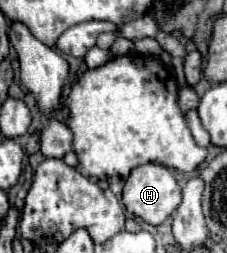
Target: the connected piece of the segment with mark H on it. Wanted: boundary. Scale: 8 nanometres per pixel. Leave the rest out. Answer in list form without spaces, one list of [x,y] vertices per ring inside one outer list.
[[[148,163],[148,165],[136,167],[130,173],[130,177],[124,185],[124,195],[122,195],[122,203],[124,203],[126,211],[132,213],[134,217],[140,217],[142,221],[146,221],[150,225],[164,223],[164,219],[170,217],[178,209],[180,201],[182,201],[182,193],[178,189],[178,183],[176,183],[172,171],[158,163]]]

